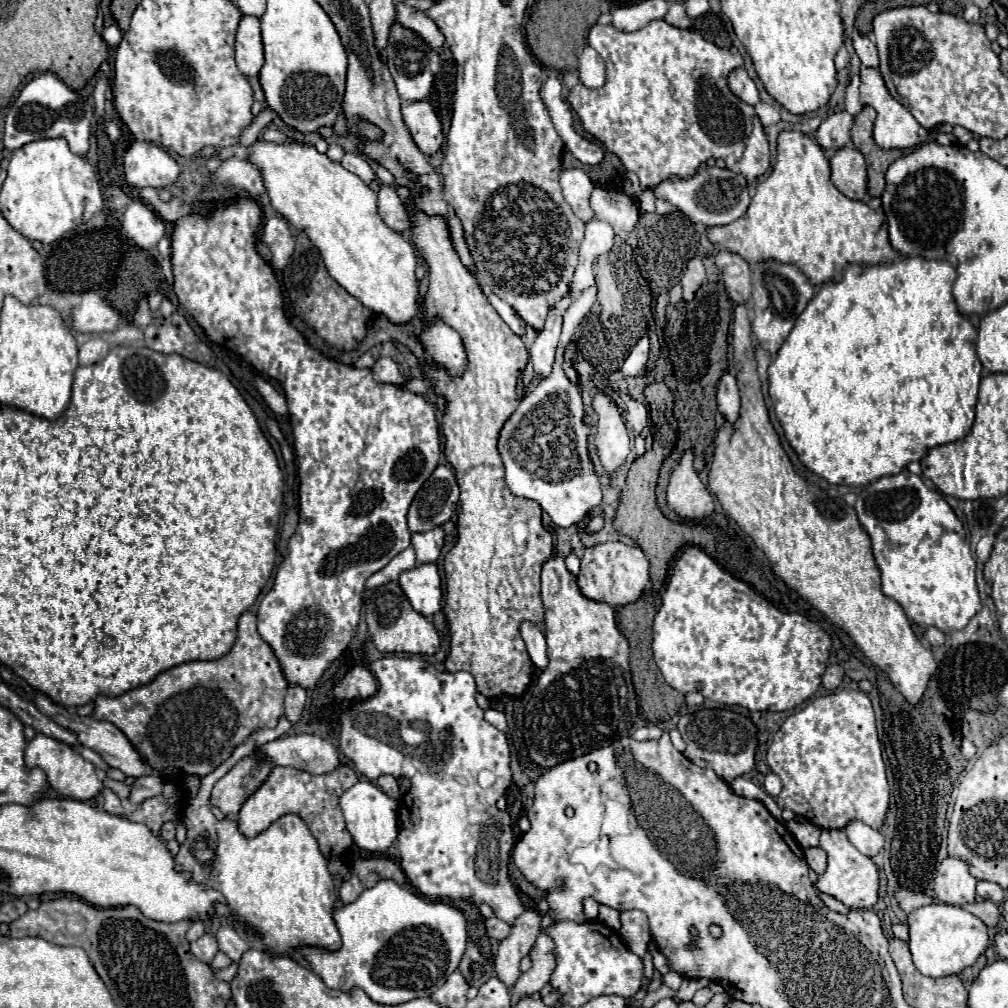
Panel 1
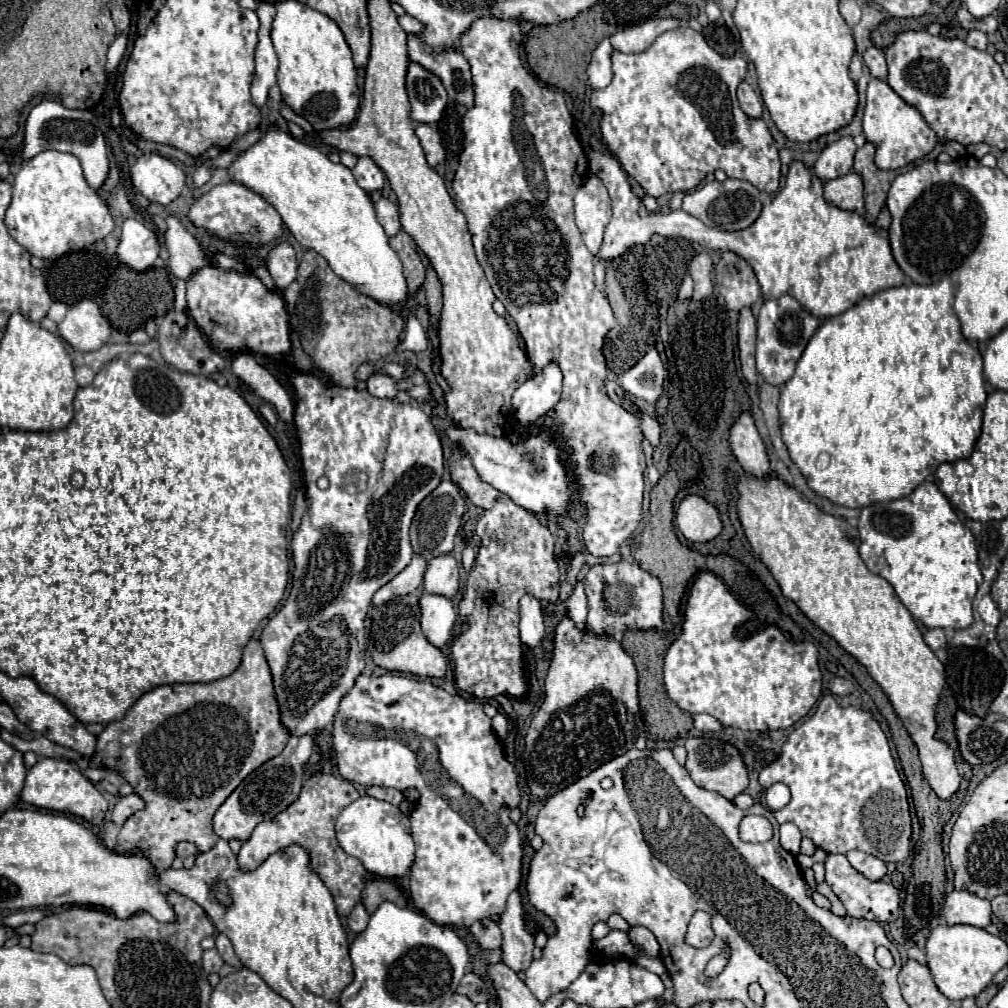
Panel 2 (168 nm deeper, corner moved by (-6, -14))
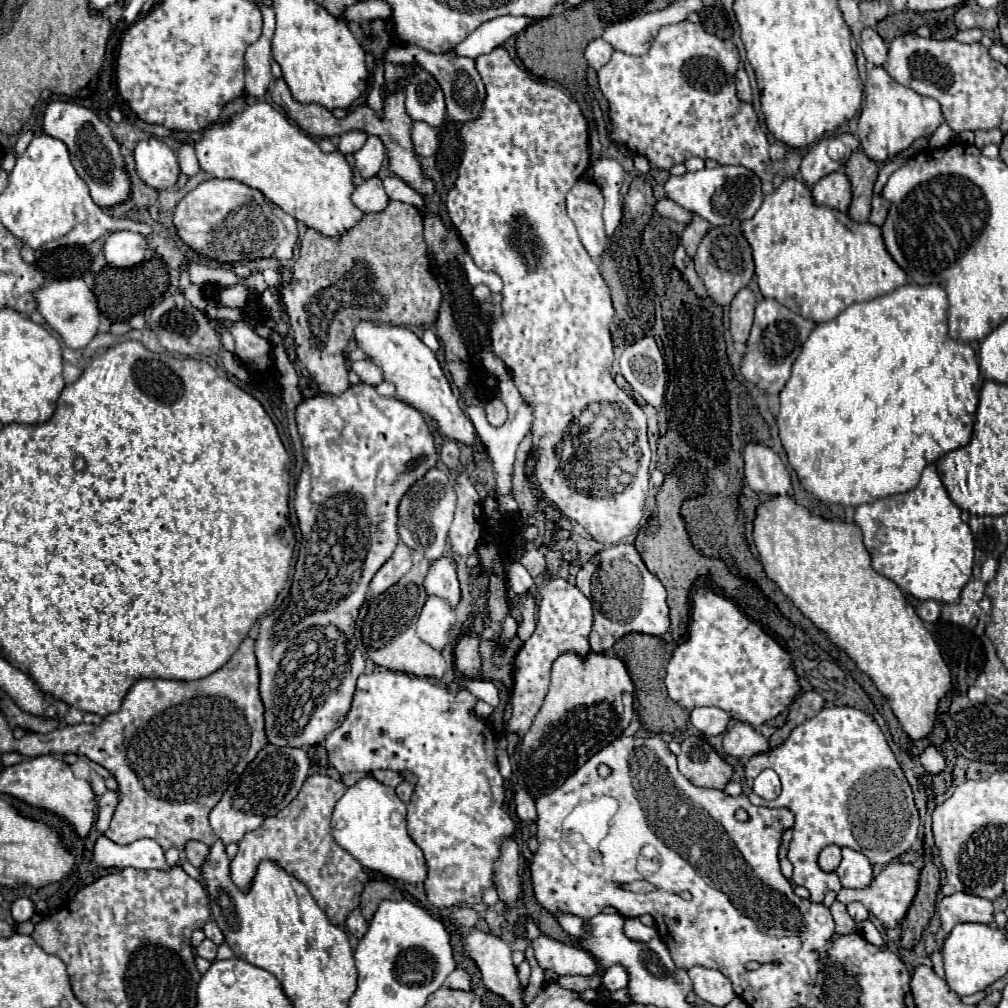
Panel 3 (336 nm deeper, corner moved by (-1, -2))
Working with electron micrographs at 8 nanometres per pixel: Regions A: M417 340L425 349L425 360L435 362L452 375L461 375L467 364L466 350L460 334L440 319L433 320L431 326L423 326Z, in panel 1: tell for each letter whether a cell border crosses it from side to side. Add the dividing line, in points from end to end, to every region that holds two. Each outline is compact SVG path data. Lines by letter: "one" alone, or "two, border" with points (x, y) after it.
A: one

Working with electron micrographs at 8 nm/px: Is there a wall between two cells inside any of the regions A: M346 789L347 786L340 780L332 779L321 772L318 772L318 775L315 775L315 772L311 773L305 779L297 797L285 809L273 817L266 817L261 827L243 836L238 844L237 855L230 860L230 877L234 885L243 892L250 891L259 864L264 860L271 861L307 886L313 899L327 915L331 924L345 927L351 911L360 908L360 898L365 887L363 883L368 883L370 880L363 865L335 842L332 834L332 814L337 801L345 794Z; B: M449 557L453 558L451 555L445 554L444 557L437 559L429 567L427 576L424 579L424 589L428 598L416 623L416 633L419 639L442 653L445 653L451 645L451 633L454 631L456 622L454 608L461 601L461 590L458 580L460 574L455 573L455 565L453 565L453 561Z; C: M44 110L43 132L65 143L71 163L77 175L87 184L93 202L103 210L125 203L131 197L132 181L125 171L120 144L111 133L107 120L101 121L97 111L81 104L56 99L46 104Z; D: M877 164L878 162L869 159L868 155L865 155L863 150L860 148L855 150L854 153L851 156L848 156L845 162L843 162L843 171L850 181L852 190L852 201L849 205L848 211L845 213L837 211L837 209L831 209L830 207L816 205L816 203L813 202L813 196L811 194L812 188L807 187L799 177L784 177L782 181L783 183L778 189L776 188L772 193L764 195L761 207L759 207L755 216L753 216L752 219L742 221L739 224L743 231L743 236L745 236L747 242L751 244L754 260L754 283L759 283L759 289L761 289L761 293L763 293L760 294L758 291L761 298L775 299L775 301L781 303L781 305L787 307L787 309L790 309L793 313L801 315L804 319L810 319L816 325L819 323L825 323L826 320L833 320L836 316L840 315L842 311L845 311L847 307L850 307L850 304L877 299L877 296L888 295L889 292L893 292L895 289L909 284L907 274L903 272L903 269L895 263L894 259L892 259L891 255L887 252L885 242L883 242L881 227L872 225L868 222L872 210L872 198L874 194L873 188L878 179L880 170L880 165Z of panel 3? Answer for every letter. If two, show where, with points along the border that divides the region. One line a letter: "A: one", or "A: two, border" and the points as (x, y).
A: one
B: two, border (428, 596), (439, 596), (453, 608)
C: one
D: two, border (846, 212), (856, 222), (867, 222)

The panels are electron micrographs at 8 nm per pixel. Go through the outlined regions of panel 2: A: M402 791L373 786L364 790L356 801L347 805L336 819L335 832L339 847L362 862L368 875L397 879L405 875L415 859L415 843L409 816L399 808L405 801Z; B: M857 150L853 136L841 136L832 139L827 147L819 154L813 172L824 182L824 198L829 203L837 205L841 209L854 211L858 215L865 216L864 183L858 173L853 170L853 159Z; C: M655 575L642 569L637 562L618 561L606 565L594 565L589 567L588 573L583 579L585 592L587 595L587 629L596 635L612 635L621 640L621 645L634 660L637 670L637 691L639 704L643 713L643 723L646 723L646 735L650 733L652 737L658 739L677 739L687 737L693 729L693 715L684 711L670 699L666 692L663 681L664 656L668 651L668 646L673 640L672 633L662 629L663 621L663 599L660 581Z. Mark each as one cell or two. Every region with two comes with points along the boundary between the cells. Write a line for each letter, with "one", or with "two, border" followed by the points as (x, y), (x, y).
A: two, border (363, 792), (381, 799), (398, 806)
B: two, border (853, 170), (838, 176), (824, 182)
C: two, border (661, 627), (629, 628), (620, 638)

